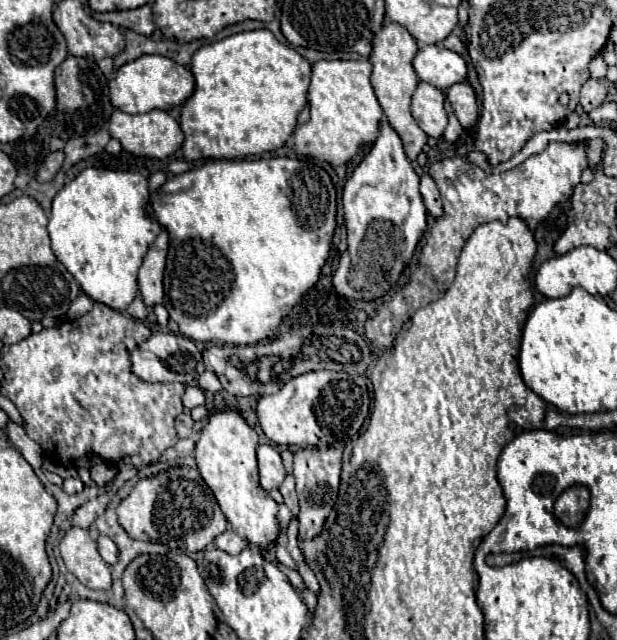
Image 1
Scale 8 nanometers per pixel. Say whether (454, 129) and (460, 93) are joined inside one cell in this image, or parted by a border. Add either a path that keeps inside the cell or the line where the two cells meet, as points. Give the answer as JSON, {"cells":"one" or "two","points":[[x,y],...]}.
{"cells":"two","points":[[445,98],[447,98],[448,101],[450,101],[451,110],[453,111],[453,114],[458,118],[460,125],[462,125],[466,132]]}

